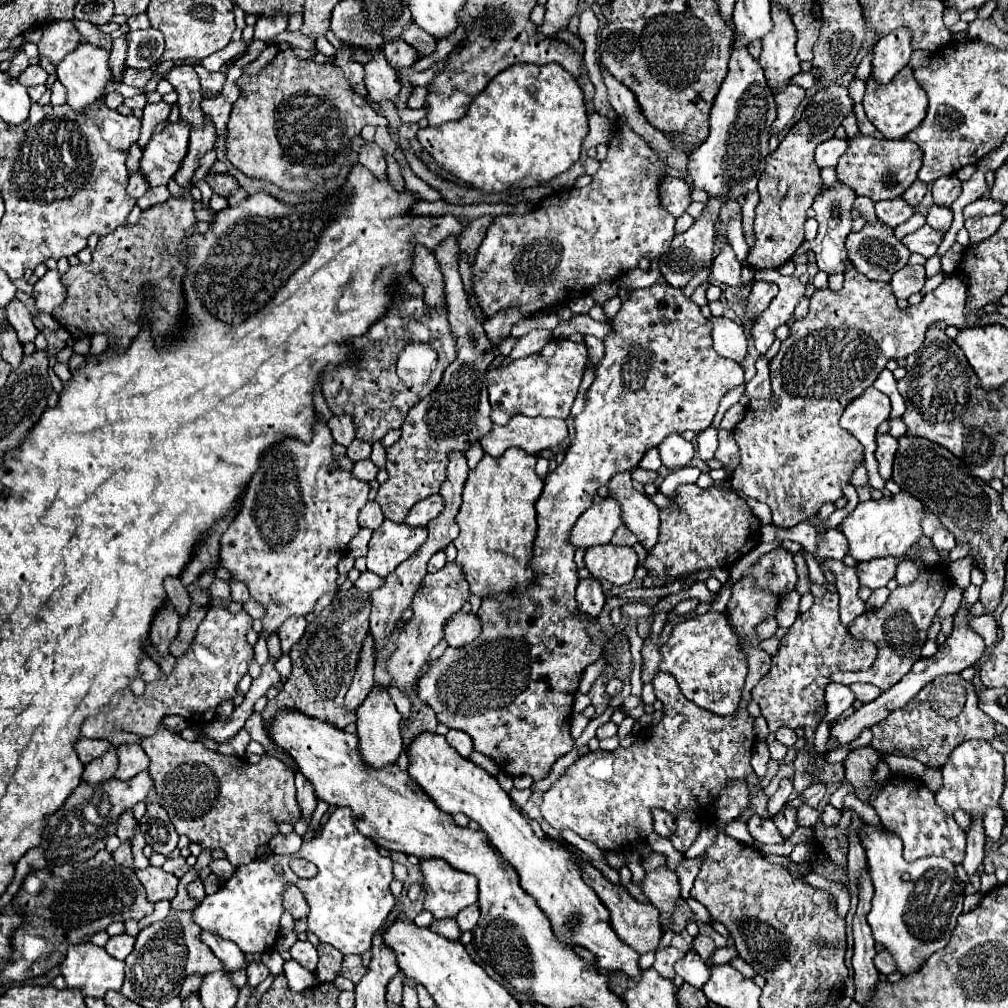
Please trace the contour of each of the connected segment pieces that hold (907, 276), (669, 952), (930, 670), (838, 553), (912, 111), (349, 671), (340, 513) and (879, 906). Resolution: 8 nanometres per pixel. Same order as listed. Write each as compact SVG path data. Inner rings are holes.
M907 264L905 268L897 270L891 278L893 294L903 300L907 300L915 292L921 292L923 284L925 284L925 268L921 264L915 264L915 266Z
M667 946L667 948L659 948L655 952L655 962L653 962L653 968L663 976L663 978L673 978L675 976L675 970L673 970L673 964L683 958L685 954L673 946Z
M961 606L961 612L955 616L955 626L953 626L953 632L951 636L947 638L947 642L937 650L937 654L933 658L921 658L913 668L911 672L907 672L907 676L903 676L903 680L899 680L899 684L895 684L893 688L889 688L887 692L881 692L881 696L869 704L863 704L859 710L855 710L849 718L845 720L837 720L833 722L831 726L831 736L829 736L829 742L827 742L827 750L835 750L839 746L845 746L845 744L851 744L855 738L859 738L859 734L867 728L871 728L873 724L881 722L883 718L887 718L895 708L901 708L903 704L907 704L925 684L929 684L935 676L941 676L941 674L959 674L963 668L967 666L973 666L981 656L983 656L983 650L985 650L985 642L983 638L977 634L977 632L971 632L971 628L967 628L967 616L969 616L969 608L963 608Z
M839 530L817 532L817 556L821 558L843 558L847 554L847 540Z
M905 66L889 84L879 84L873 76L865 82L863 106L869 122L885 136L885 138L905 138L911 130L915 130L925 114L927 114L927 94L913 78L913 68Z
M357 588L339 590L333 604L327 606L313 622L307 624L305 634L291 648L289 656L293 662L293 672L279 690L279 694L267 702L265 710L261 712L263 722L271 722L271 718L281 710L297 710L303 712L305 716L329 722L335 728L345 728L347 724L353 724L355 712L345 710L343 702L351 678L355 674L359 648L367 632L369 632L369 594ZM337 602L341 604L341 612L335 610L339 606Z
M321 416L313 420L311 442L301 442L287 436L273 444L259 462L257 472L251 476L245 498L233 524L221 538L221 564L231 572L233 580L249 586L251 596L267 610L263 616L263 636L275 634L287 616L305 616L313 612L315 602L325 592L337 590L337 562L345 554L345 546L357 534L357 514L367 504L369 482L359 480L353 472L343 472L331 454L333 436Z
M863 824L859 834L875 886L873 906L867 914L873 938L893 956L897 972L903 978L911 976L933 952L947 946L963 908L965 882L961 882L955 866L947 862L947 858L919 858L915 862L905 862L901 840L887 830ZM903 874L909 874L909 882L903 880Z

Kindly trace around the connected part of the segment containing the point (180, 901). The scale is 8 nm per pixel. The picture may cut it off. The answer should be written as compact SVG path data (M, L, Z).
M191 869L189 872L187 872L181 879L179 882L179 886L178 886L178 892L177 895L175 896L175 898L171 901L171 908L173 908L174 910L194 910L195 908L197 908L199 906L199 903L196 902L195 900L193 900L192 898L189 898L189 896L187 895L186 891L185 891L185 876L187 876L187 874L195 874L194 869Z

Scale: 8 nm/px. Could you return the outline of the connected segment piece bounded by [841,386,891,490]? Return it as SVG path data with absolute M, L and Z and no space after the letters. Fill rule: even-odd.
M869 386L859 398L847 404L841 416L841 428L849 430L865 448L865 466L869 472L869 482L877 490L885 488L885 480L877 472L875 434L877 434L877 426L889 418L889 412L891 412L889 398L877 388Z

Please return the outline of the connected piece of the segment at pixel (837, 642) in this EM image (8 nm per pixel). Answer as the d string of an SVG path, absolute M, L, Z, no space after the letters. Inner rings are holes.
M825 592L823 596L815 596L813 606L799 614L795 624L787 630L787 634L781 638L779 642L779 652L773 656L771 662L771 670L767 676L763 676L763 680L759 680L759 684L753 688L753 700L757 700L761 714L767 720L768 728L771 733L776 732L776 729L787 726L787 728L805 728L805 738L807 750L815 750L813 748L813 736L815 736L815 728L819 724L817 720L817 708L823 704L823 690L825 686L831 682L829 676L833 672L849 672L849 670L867 670L873 660L877 656L877 648L873 642L869 640L855 640L847 628L841 624L839 620L839 594L837 592Z

